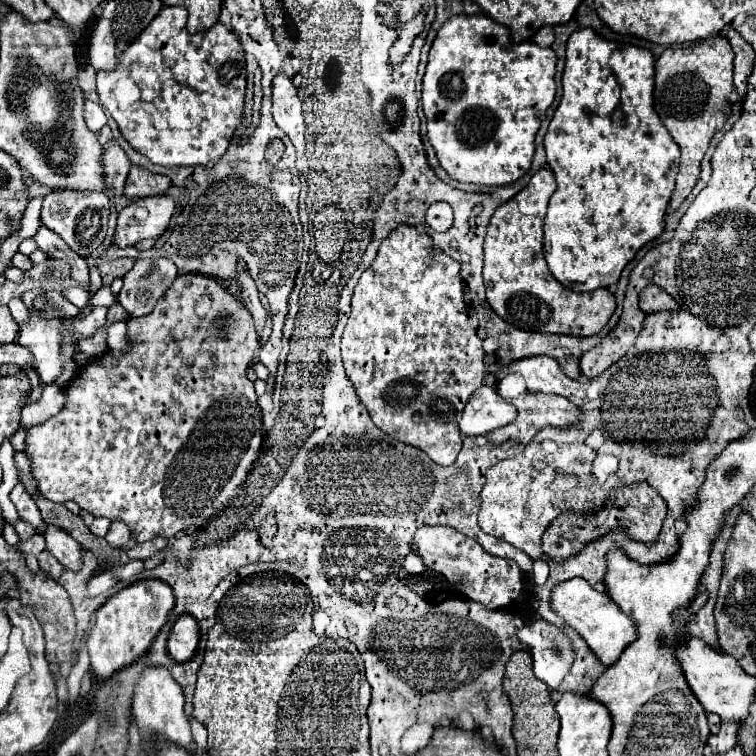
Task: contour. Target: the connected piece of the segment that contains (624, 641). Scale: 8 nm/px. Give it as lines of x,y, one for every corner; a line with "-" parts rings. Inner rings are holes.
575,577
565,583
559,583
553,589
551,605
553,611
563,617
567,625
579,631
579,635
585,639
585,643
593,649
593,653
601,659
605,667
611,667
621,657
621,653
635,641
635,637
639,637
635,621
631,621
631,617
627,617
619,607
615,607
615,603
611,603
611,597
593,589
585,579

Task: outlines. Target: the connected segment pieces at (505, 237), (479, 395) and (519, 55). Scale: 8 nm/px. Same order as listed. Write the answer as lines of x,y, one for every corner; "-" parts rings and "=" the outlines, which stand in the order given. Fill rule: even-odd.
543,167
519,195
497,207
493,213
485,237
483,279
487,287
487,303
501,319
523,331
591,337
599,333
613,315
615,297
607,289
575,293
559,285
547,269
543,253
543,219
555,189
557,183
553,171
=
483,385
479,391
471,395
463,409
463,417
459,421
459,429
467,437
477,437
491,433
499,427
505,427
517,417
517,409
499,397
499,393
=
477,13
477,15
455,15
451,19
447,19
443,23
443,27
439,29
433,47
429,51
429,63
427,63
427,73
423,79
423,111
427,117
427,129
429,129
429,143
433,145
433,149
437,151
437,159
441,163
441,167
449,173
449,177
463,181
463,183
477,183
477,185
507,185
513,183
517,179
521,179
533,161
533,153
535,153
535,135
539,131
541,119
545,119
547,109
551,107
553,99
555,99
555,65
557,65
557,57
553,49
543,49
535,43
513,43
509,41
507,29
495,21
491,21
491,17
487,17
485,13

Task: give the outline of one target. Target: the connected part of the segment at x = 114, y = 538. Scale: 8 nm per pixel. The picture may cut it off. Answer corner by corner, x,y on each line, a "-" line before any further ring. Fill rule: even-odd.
111,523
111,529
109,529
109,533
105,535
107,543
109,543
111,547
117,547
117,549
125,547
127,541
129,541
129,537
131,537
129,529
127,529
125,525
121,525
121,523

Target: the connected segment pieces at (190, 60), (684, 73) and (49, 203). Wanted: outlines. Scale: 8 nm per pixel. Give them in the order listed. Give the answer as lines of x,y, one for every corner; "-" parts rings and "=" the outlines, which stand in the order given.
163,7
163,13
159,13
159,17
155,17
155,21
151,21
151,25
147,25
147,29
143,29
143,33
121,53
119,57
119,65
111,71
97,71
97,95
99,95
99,103
113,115
113,119
119,125
119,131
123,133
123,137
131,143
133,149
137,149
139,153
143,153
145,157
151,159
151,163
155,165
165,165
165,167
179,167
179,165
203,165
203,167
213,167
227,151
233,133
241,121
241,111
243,111
243,97
245,97
245,51
243,45
239,41
239,35
225,27
223,23
215,23
211,29
207,29
201,35
191,35
185,29
187,23
187,9
183,7
=
721,35
709,37
685,49
665,49
655,61
655,109
667,131
681,149
677,185
671,195
671,209
679,209
699,179
701,159
709,149
713,135
723,129
737,101
733,83
733,49
=
51,191
41,209
41,221
47,229
55,231
77,255
85,257
91,251
95,251
107,233
107,219
109,219
109,197
107,193
55,193

